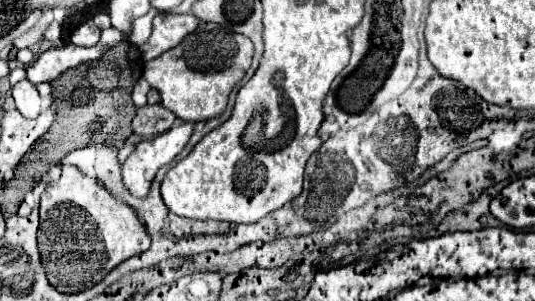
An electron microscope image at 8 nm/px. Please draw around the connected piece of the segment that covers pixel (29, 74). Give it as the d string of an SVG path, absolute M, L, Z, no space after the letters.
M108 28L108 30L102 30L100 42L90 48L66 44L64 48L48 50L48 52L40 54L40 58L36 58L36 62L26 68L26 78L34 86L40 82L52 82L68 68L76 68L84 62L92 62L92 60L102 58L104 52L108 52L112 46L116 46L122 40L124 40L124 32L120 32L116 28Z

